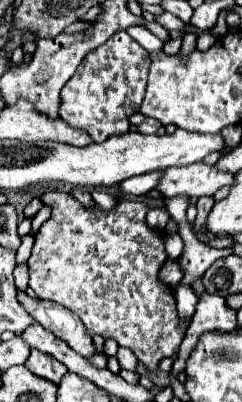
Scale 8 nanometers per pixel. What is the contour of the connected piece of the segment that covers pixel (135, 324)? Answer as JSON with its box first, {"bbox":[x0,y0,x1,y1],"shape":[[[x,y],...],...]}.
{"bbox":[27,191,185,371],"shape":[[[57,191],[45,193],[43,203],[53,207],[53,215],[35,235],[33,253],[27,261],[31,275],[29,287],[39,299],[55,301],[77,313],[91,337],[101,335],[103,339],[115,339],[121,347],[129,347],[149,371],[155,371],[163,357],[177,353],[185,331],[181,329],[171,289],[157,277],[157,271],[167,255],[161,233],[149,229],[145,223],[147,205],[121,197],[119,205],[111,211],[101,211],[99,207],[89,211],[73,195]]]}

